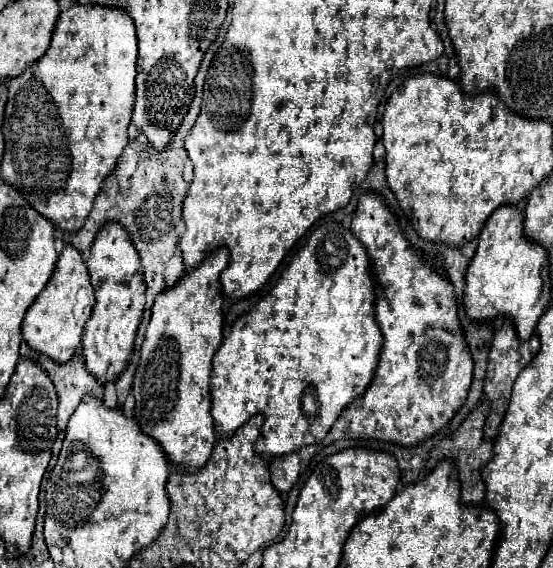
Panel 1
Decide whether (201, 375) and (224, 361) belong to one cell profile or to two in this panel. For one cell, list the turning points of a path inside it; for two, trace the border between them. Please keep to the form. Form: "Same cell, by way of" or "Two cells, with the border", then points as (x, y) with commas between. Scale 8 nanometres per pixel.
Two cells, with the border (219, 436), (214, 425), (213, 415), (211, 414), (211, 380), (213, 358), (221, 347), (224, 337)

